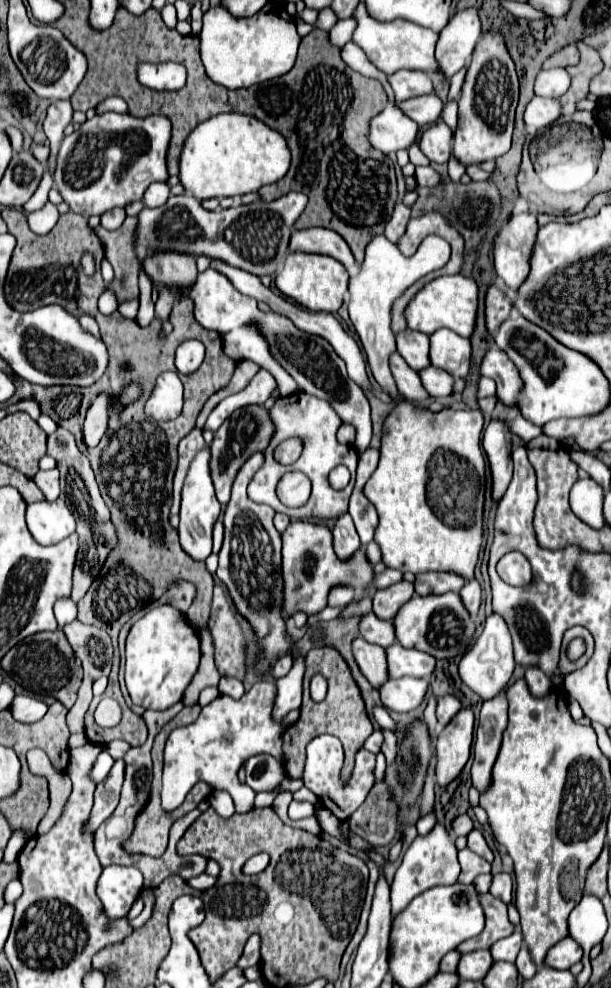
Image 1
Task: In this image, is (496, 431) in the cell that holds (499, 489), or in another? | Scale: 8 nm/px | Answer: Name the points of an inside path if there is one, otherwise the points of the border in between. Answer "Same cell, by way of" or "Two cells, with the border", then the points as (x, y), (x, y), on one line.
Same cell, by way of (502, 460)

